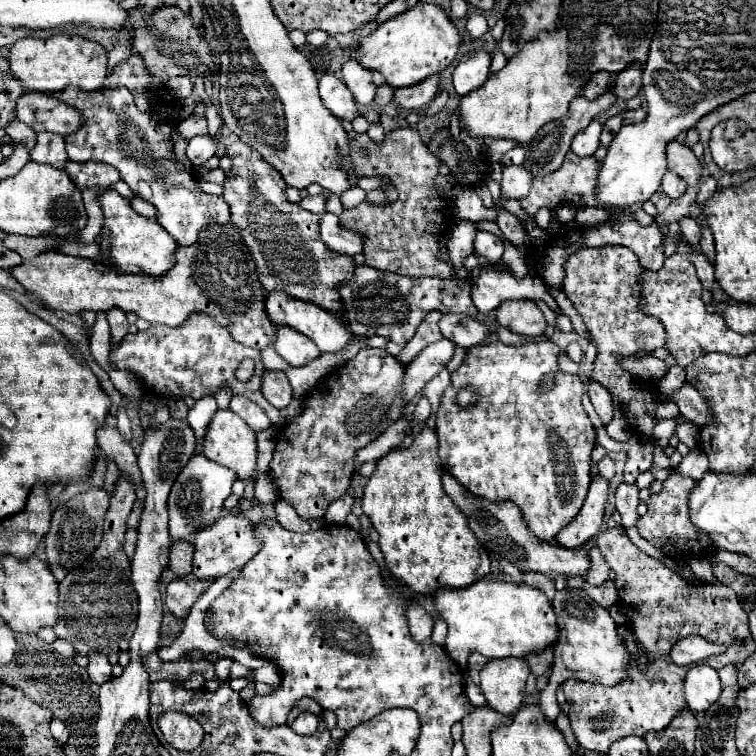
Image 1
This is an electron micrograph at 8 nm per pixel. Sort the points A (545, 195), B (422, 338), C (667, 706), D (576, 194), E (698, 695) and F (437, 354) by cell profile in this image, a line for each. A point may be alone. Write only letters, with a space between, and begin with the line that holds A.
A D
B
C
E
F

